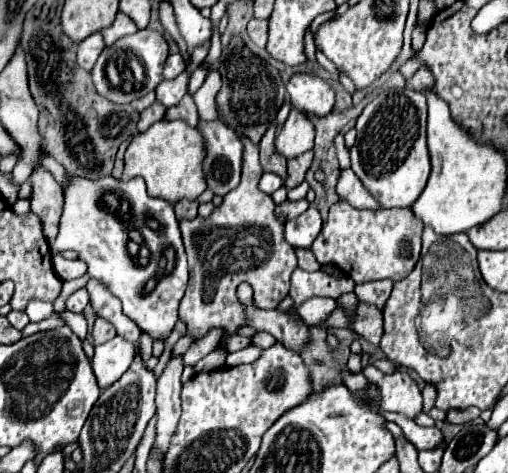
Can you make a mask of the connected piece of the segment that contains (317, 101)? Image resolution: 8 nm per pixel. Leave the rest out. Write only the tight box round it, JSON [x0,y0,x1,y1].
[288,74,334,116]

